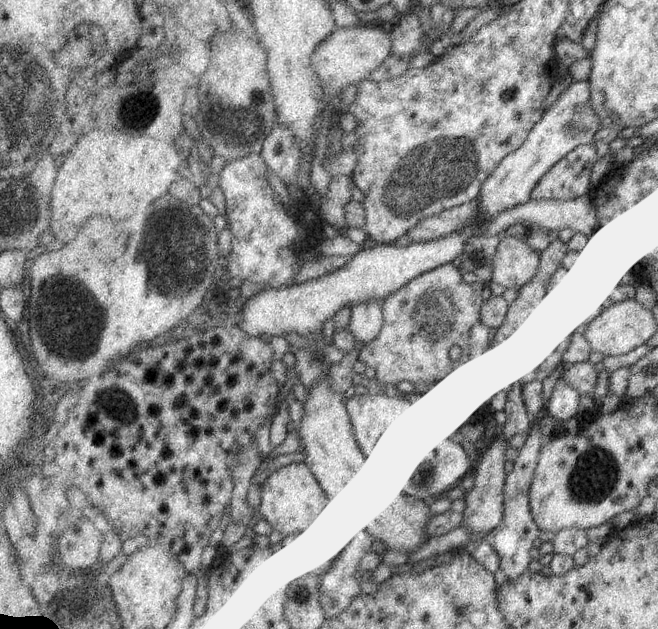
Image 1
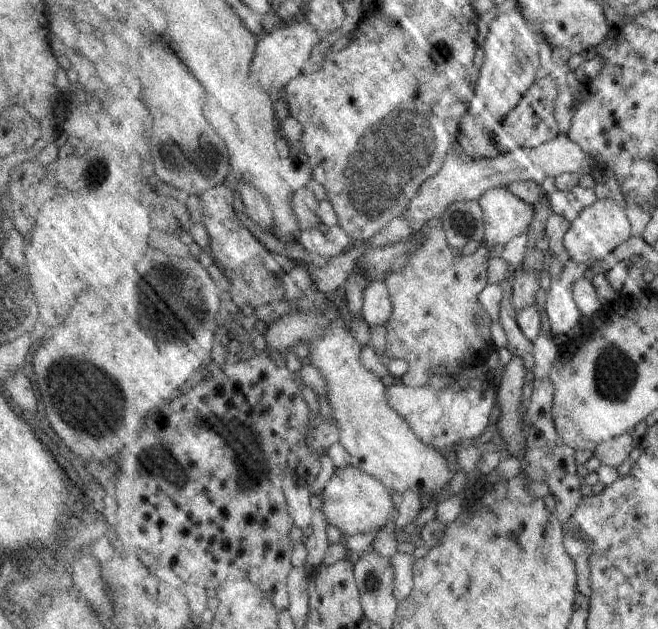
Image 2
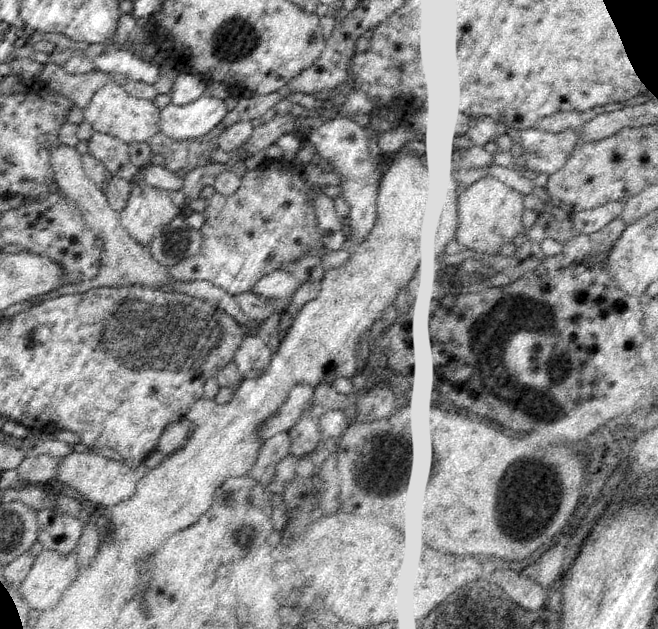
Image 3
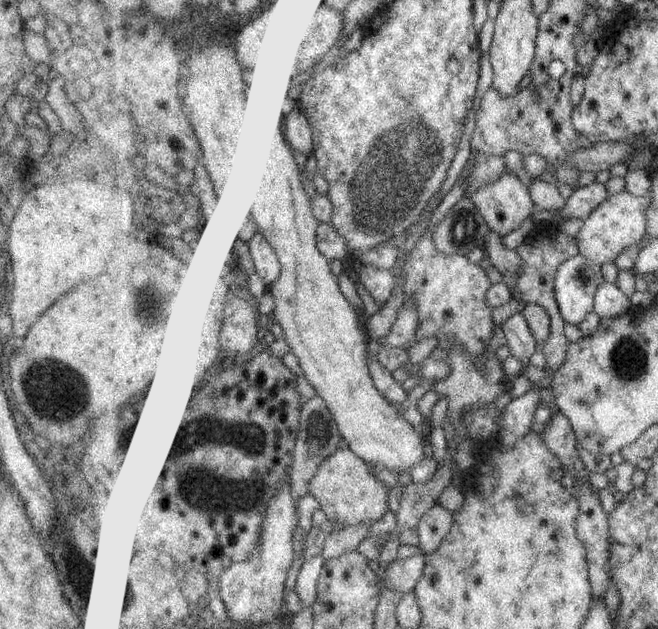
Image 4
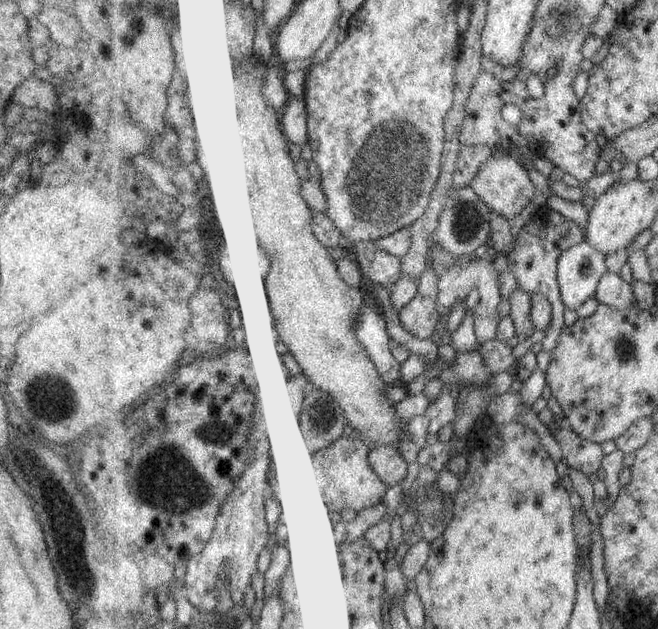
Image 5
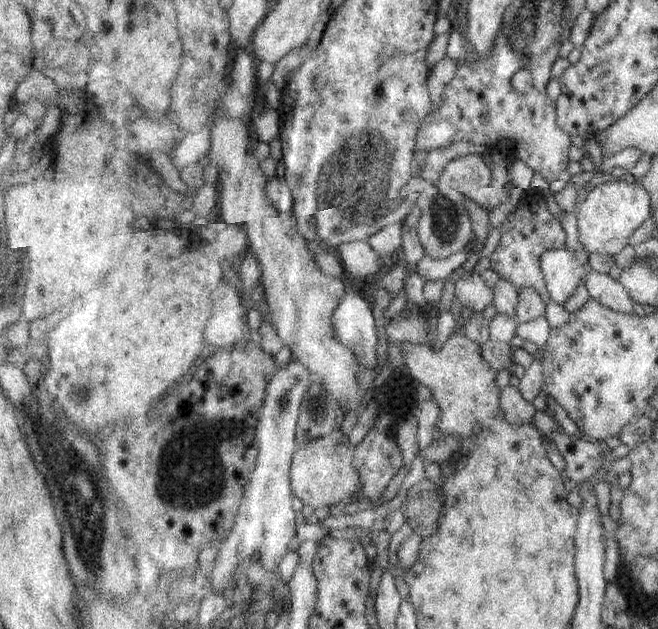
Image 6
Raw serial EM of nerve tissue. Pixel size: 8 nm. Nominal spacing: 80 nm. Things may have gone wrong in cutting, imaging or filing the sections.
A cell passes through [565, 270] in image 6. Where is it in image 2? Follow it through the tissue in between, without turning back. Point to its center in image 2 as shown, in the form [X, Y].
[564, 313]

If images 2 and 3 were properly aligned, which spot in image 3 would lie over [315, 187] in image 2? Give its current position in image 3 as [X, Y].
[209, 385]

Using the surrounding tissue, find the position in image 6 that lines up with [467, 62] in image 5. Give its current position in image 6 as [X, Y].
[450, 64]

